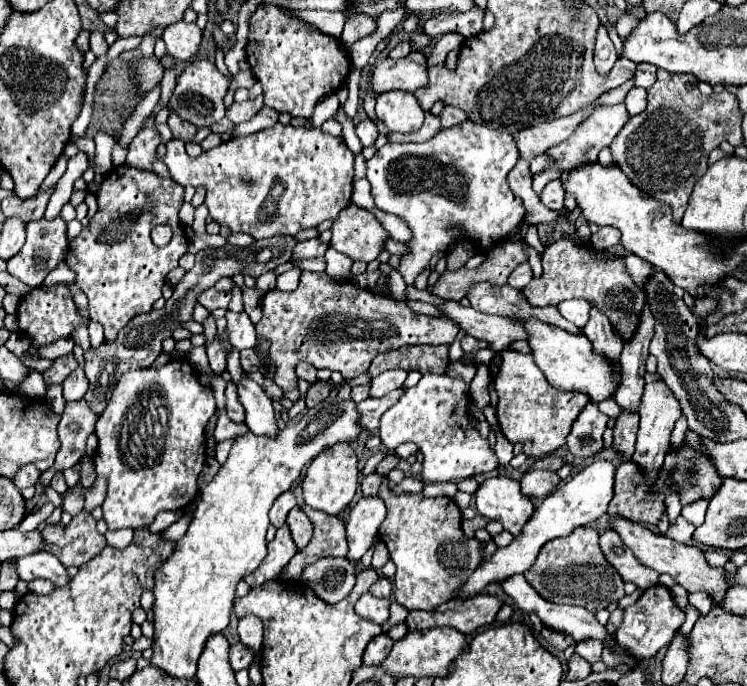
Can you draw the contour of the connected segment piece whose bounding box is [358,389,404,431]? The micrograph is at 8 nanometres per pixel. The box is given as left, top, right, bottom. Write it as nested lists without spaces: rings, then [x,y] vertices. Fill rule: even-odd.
[[[398,389],[398,391],[390,391],[390,393],[384,395],[382,399],[366,399],[366,401],[362,401],[362,403],[358,403],[358,413],[360,413],[360,427],[362,427],[362,431],[376,431],[382,413],[384,413],[392,403],[396,403],[402,393],[404,393],[404,389]]]

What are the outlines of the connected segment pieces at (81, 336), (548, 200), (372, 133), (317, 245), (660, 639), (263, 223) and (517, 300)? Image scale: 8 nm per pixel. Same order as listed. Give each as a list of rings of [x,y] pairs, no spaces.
[[[83,325],[82,327],[76,329],[76,331],[72,333],[72,338],[74,339],[75,344],[82,347],[84,352],[90,350],[91,346],[87,326]]]
[[[556,179],[556,181],[550,181],[546,187],[544,187],[544,191],[540,193],[540,199],[542,199],[542,203],[548,207],[548,209],[552,209],[552,211],[562,211],[564,209],[564,189],[562,189],[562,183],[560,183],[560,179]]]
[[[370,119],[360,121],[360,123],[356,125],[356,135],[358,135],[358,139],[360,139],[360,143],[362,143],[364,147],[374,145],[374,141],[376,141],[376,137],[378,137],[376,123],[372,123]]]
[[[316,237],[308,239],[296,245],[296,257],[292,257],[292,263],[302,261],[302,259],[312,259],[312,257],[322,257],[326,253],[326,245]]]
[[[652,585],[648,591],[642,593],[642,597],[624,609],[624,621],[622,627],[616,631],[616,641],[620,641],[620,647],[624,647],[632,657],[650,659],[654,657],[662,647],[670,645],[674,633],[684,623],[684,611],[674,603],[674,597],[666,585]]]
[[[276,123],[270,129],[258,131],[246,137],[234,137],[210,151],[204,151],[198,159],[190,159],[184,151],[184,143],[172,139],[166,143],[164,163],[170,175],[180,185],[206,187],[206,205],[210,217],[216,223],[224,223],[234,233],[250,233],[256,239],[274,235],[296,235],[302,229],[318,227],[326,219],[336,219],[342,209],[350,205],[352,179],[354,179],[354,153],[344,145],[340,137],[328,135],[320,129],[292,127]]]
[[[478,283],[476,287],[470,289],[468,293],[470,305],[488,315],[500,315],[500,317],[518,317],[518,319],[528,319],[528,317],[538,317],[544,323],[556,325],[564,331],[570,331],[574,335],[582,333],[572,325],[570,321],[564,321],[560,317],[560,311],[556,307],[530,307],[522,291],[512,289],[510,285],[490,285],[490,283]]]

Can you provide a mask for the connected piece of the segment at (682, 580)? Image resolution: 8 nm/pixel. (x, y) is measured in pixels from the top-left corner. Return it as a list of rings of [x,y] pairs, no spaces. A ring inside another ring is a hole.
[[[608,515],[608,523],[610,527],[622,537],[622,541],[632,549],[632,553],[638,557],[638,561],[658,573],[668,573],[676,579],[678,585],[682,585],[688,593],[694,591],[708,591],[714,597],[714,603],[720,603],[724,597],[724,591],[728,589],[728,583],[724,581],[724,569],[716,569],[710,567],[702,555],[702,551],[698,547],[692,545],[684,545],[678,543],[666,535],[654,533],[648,527],[628,521],[626,517],[616,517],[616,515]]]

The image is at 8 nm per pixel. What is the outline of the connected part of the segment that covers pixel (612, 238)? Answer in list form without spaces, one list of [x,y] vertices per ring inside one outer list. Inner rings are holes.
[[[600,227],[598,233],[590,239],[594,249],[614,249],[620,243],[620,231],[614,227]]]

